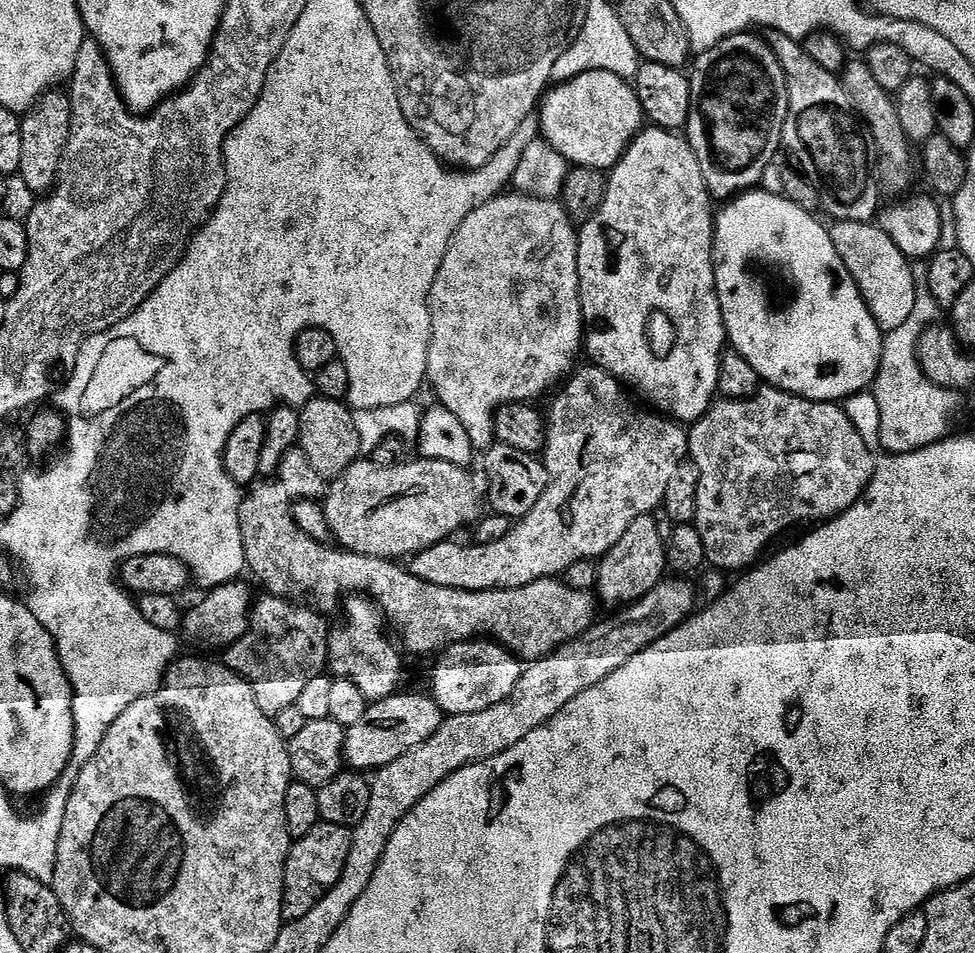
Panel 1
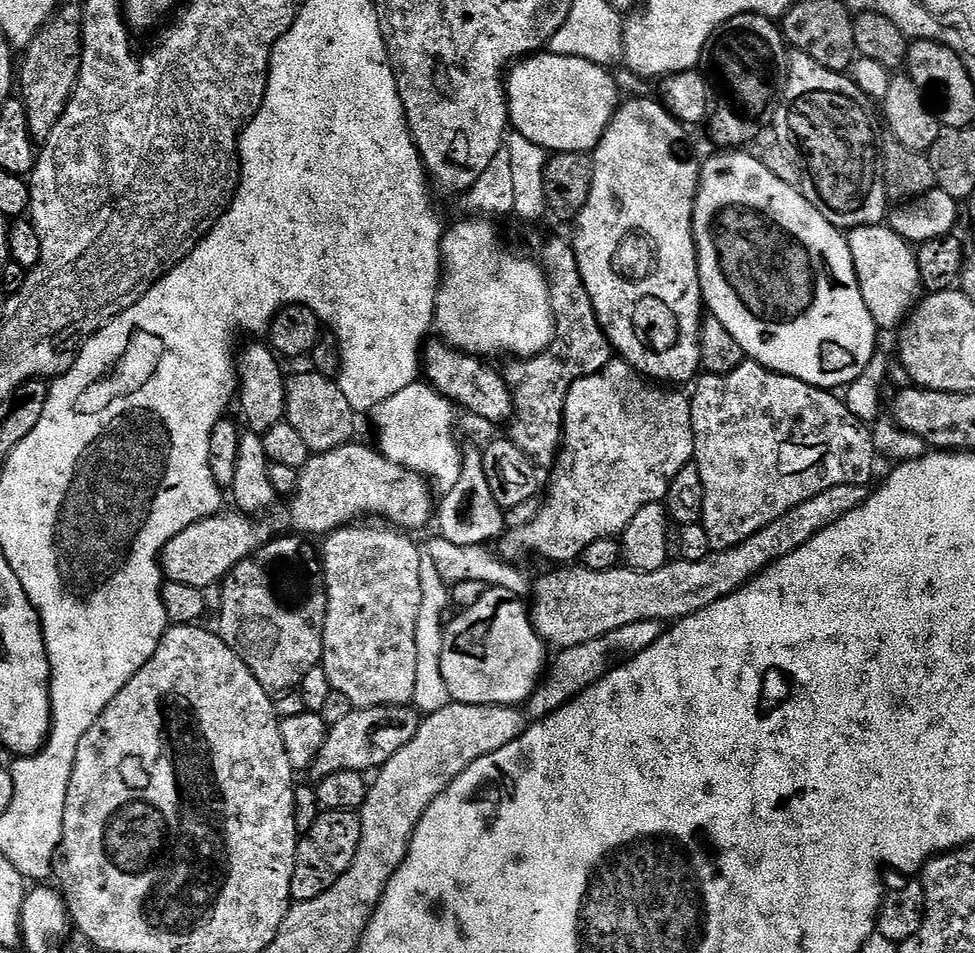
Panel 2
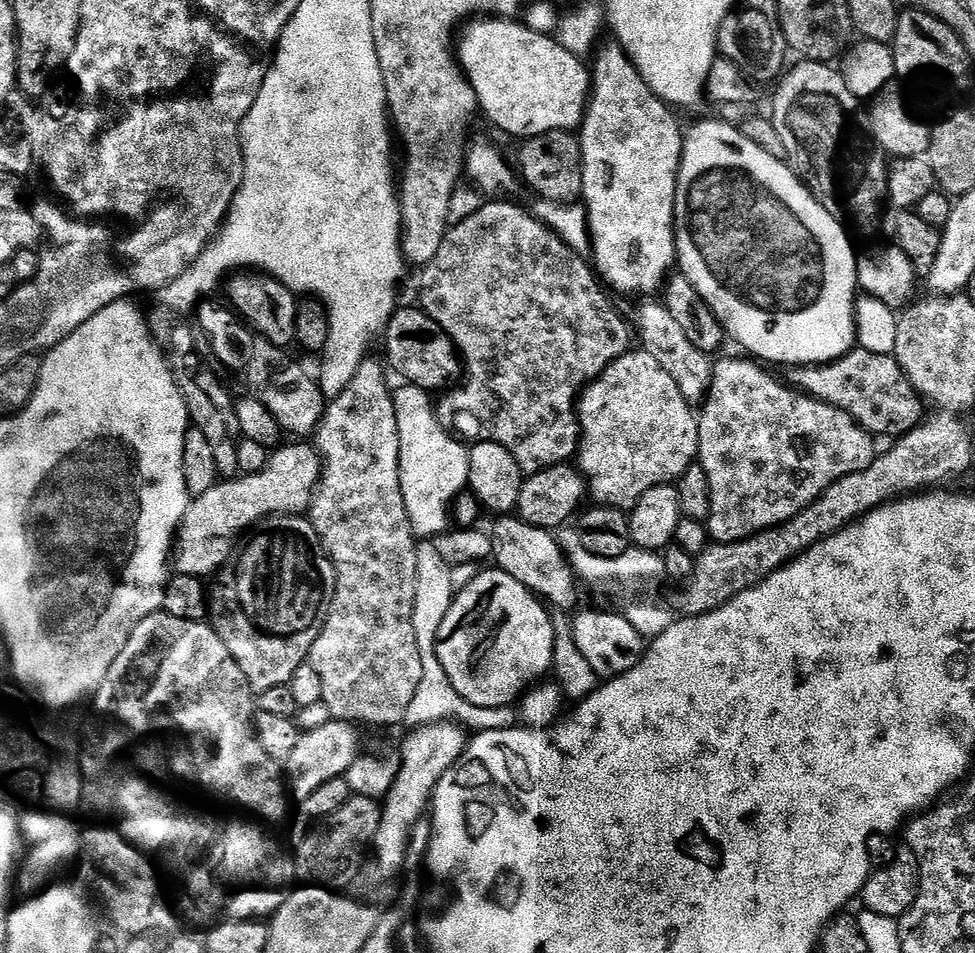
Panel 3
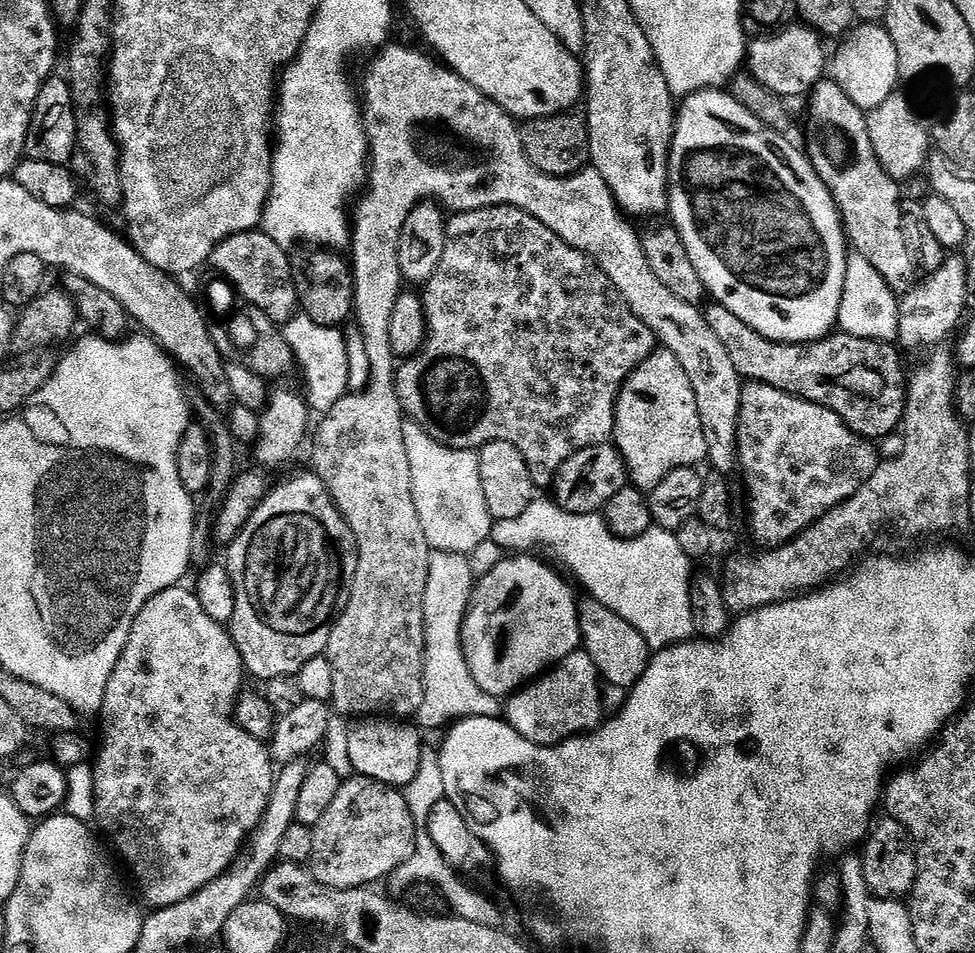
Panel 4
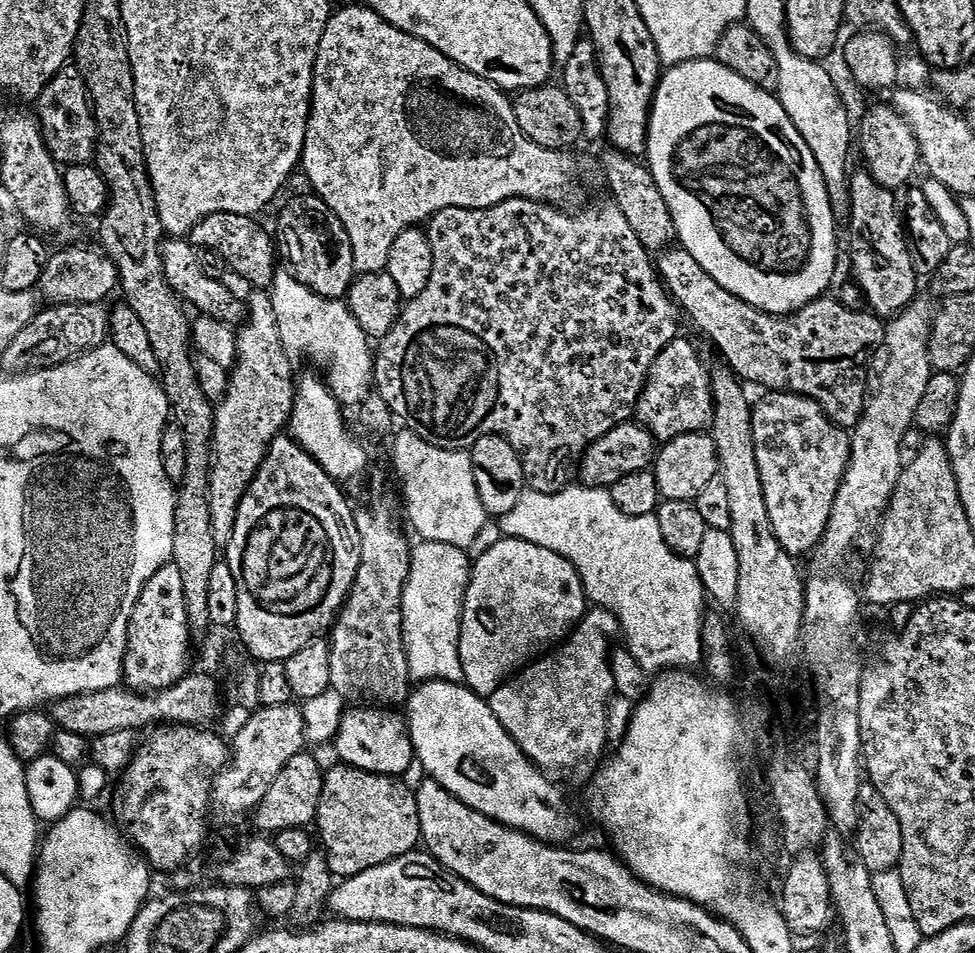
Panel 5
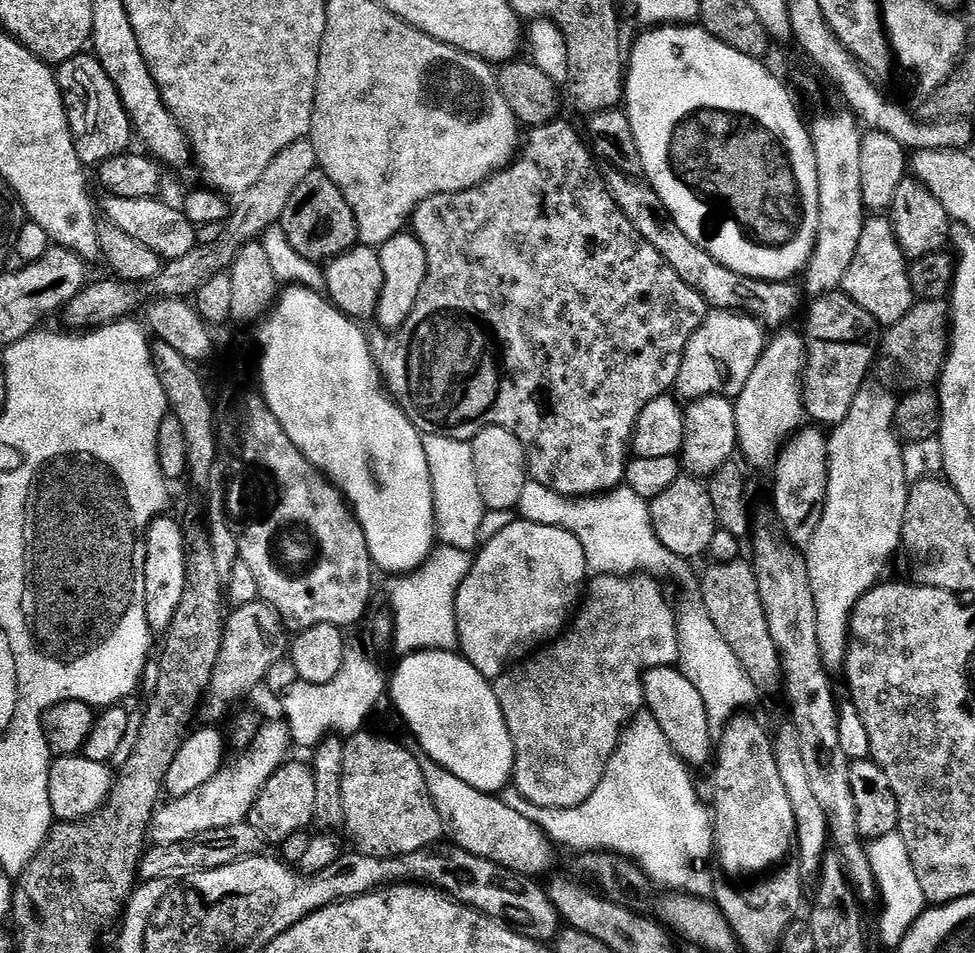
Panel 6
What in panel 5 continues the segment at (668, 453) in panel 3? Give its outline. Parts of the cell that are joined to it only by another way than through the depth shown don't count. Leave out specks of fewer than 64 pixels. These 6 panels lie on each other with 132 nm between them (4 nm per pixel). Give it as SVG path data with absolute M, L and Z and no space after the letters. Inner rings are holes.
M671 340L658 354L636 404L635 415L657 442L667 442L712 426L712 372L688 340Z

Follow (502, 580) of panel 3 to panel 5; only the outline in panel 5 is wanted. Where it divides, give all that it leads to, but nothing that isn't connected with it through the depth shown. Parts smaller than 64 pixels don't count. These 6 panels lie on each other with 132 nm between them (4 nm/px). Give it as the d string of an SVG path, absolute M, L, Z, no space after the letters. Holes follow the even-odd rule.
M507 538L497 539L480 557L476 556L471 565L471 576L465 592L464 612L461 614L460 652L464 671L463 683L471 688L477 696L485 698L492 697L504 685L504 681L511 680L521 668L528 667L533 660L545 655L549 650L555 649L557 645L567 640L572 635L572 629L584 619L584 613L590 608L590 601L584 594L584 583L580 581L578 570L574 570L572 563L566 558L562 558L562 554L554 554L554 550L546 550L546 546L534 546L534 542Z

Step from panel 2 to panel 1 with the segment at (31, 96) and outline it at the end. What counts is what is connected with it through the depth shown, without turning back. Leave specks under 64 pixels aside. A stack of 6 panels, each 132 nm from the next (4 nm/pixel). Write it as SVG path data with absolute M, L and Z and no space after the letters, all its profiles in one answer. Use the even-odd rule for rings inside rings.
M50 90L43 94L21 119L22 149L18 178L21 178L30 191L40 192L39 194L47 193L55 185L64 148L69 140L69 128L72 125L71 97L59 92Z

